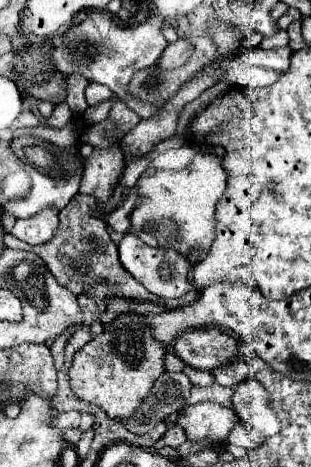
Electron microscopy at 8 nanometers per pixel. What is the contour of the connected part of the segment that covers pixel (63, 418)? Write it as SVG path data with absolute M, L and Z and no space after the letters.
M65 412L65 414L57 416L55 426L61 428L61 430L67 430L67 428L77 428L79 422L81 422L81 414L79 412Z

